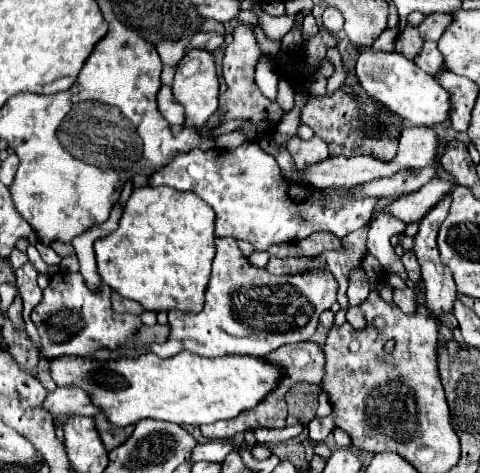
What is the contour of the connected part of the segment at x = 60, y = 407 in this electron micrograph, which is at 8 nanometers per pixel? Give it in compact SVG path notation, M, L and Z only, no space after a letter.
M55 389L45 399L45 409L53 417L69 417L69 415L91 415L99 413L97 407L89 401L89 395L83 389Z

